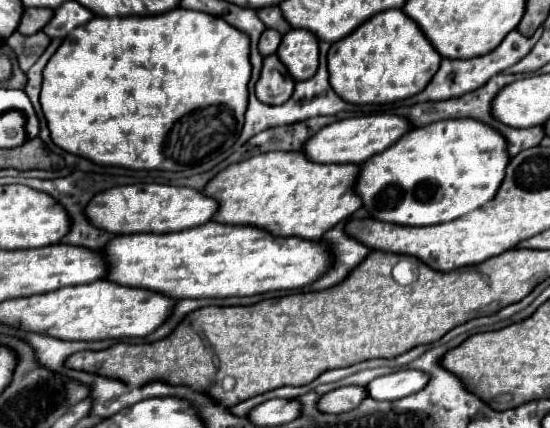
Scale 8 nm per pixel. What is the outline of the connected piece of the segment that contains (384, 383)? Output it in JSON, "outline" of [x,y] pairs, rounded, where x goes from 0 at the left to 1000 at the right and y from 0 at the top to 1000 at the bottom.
{"outline":[[[722,867],[711,876],[696,876],[678,886],[664,900],[667,923],[675,923],[685,937],[715,937],[729,932],[736,923],[758,918],[758,909],[769,909],[769,900],[780,890],[780,881],[765,867]]]}

